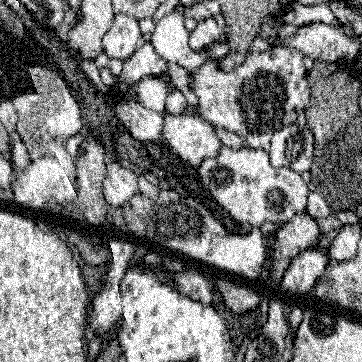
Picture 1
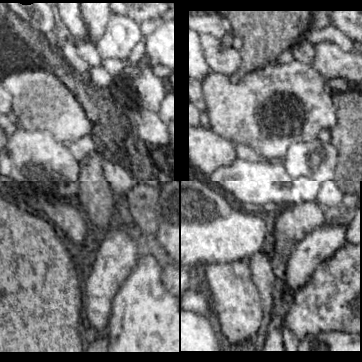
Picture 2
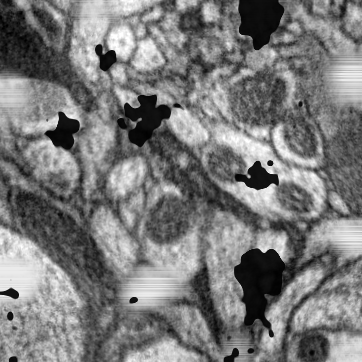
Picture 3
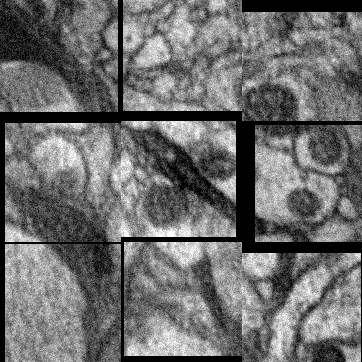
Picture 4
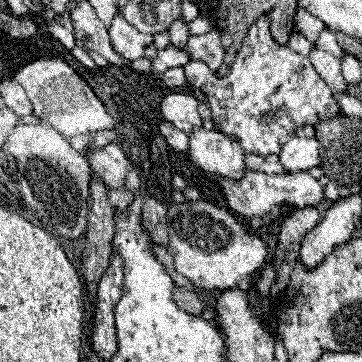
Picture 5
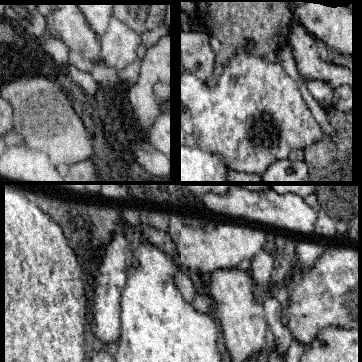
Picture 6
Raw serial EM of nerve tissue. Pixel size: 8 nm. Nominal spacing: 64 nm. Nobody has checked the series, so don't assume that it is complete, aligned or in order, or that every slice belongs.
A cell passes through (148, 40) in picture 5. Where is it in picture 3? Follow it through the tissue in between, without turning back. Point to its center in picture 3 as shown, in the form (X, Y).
(121, 42)

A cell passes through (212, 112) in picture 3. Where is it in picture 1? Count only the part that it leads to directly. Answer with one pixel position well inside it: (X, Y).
(230, 140)

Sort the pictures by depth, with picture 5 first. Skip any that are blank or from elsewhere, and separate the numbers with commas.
5, 6, 2, 1, 4, 3

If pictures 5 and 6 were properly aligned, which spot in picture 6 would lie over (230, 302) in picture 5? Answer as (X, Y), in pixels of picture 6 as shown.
(225, 287)

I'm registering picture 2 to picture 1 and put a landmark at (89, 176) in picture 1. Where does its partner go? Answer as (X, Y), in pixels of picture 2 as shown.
(89, 175)

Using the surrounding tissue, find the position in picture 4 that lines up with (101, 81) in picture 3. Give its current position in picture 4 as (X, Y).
(94, 74)

